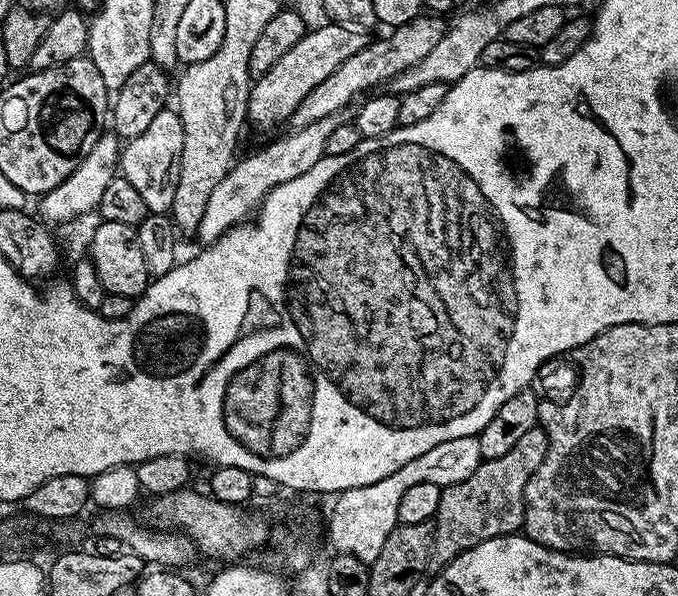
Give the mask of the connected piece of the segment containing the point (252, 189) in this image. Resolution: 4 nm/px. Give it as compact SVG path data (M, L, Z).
M339 115L327 116L318 122L310 122L304 128L297 128L289 131L289 136L280 136L273 144L265 146L261 152L256 152L253 156L237 159L233 163L231 170L214 186L214 191L210 194L210 202L206 204L206 214L202 214L198 236L204 239L205 245L213 244L224 232L243 225L248 215L259 209L264 203L270 190L282 186L282 182L290 182L298 178L298 174L306 174L314 162L318 162L325 154L326 138L330 138L333 130L338 130L342 122Z

